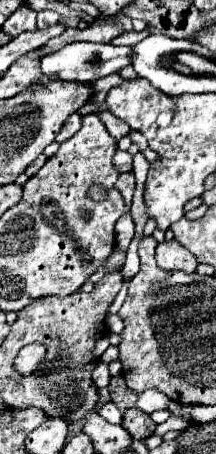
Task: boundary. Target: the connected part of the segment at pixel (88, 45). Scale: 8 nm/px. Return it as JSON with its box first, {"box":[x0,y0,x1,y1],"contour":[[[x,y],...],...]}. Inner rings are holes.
{"box":[40,42,130,82],"contour":[[[72,42],[60,48],[58,52],[50,52],[42,56],[40,68],[46,76],[58,76],[60,80],[76,80],[76,82],[96,82],[108,74],[116,74],[120,68],[130,64],[130,46],[112,46],[112,44],[94,44],[94,42]]]}

